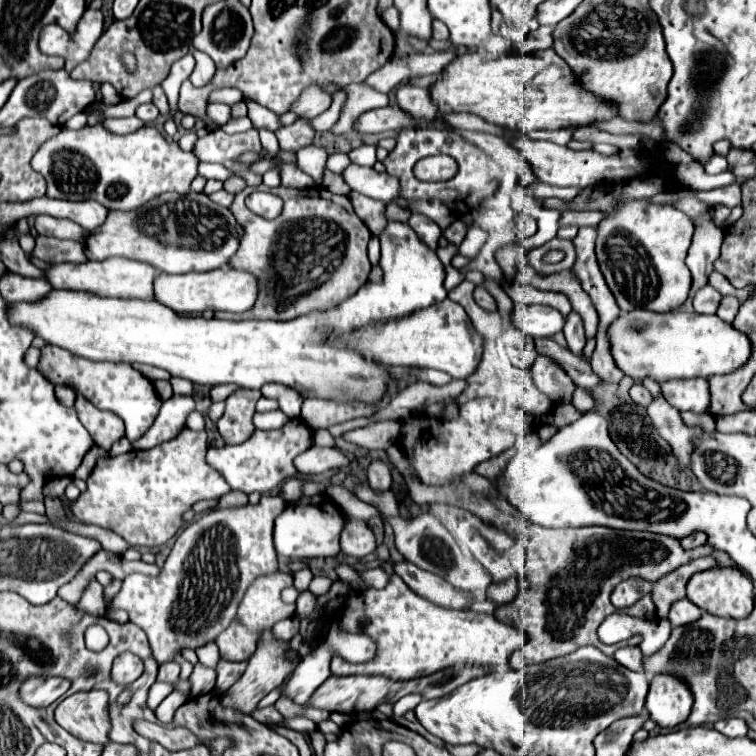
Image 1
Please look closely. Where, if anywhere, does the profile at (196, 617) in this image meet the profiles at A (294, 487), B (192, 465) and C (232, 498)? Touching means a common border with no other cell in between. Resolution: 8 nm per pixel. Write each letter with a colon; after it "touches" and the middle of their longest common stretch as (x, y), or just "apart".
A: touches (282, 496)
B: touches (178, 532)
C: touches (231, 507)

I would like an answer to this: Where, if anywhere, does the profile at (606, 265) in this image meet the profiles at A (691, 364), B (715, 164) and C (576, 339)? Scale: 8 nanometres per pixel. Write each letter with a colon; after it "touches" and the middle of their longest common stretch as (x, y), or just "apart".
A: touches (652, 310)
B: apart
C: apart

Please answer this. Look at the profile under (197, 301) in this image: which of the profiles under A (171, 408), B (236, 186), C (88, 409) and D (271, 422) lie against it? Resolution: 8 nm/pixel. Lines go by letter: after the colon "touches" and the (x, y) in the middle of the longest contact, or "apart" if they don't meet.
A: apart
B: apart
C: apart
D: apart

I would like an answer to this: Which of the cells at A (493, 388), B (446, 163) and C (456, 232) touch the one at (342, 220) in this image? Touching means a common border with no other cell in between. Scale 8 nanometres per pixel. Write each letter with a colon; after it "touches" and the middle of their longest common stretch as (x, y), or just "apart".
A: apart
B: apart
C: apart

